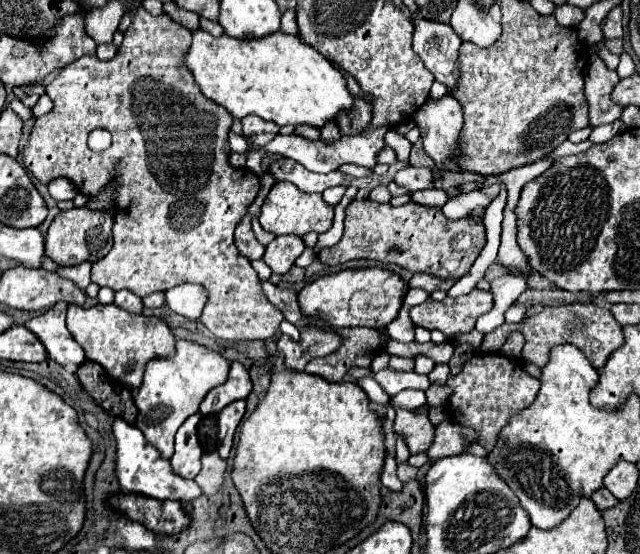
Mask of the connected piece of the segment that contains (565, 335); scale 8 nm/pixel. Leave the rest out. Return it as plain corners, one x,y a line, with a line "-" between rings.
571,303
571,305
555,305
555,307
543,307
541,311
533,311
529,313
521,323
503,323
499,329
495,329
493,333
485,335
485,341
481,345
481,349
485,353
489,351
499,351
503,347
503,343
507,341
507,337
519,331
525,337
525,347
523,347
523,359
531,361
539,367
545,367
549,361
549,353
555,345
563,345
563,343
571,343
577,349
581,349
585,353
585,357
591,361
591,365
599,371
603,369
605,361
609,359
609,355
613,351
617,351
623,345
623,327
621,323
611,315
609,309
599,307
599,305
585,305
585,303

